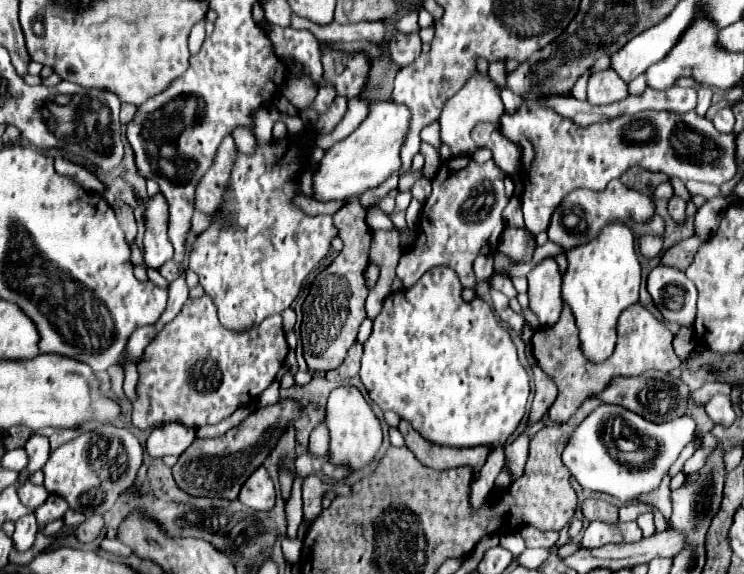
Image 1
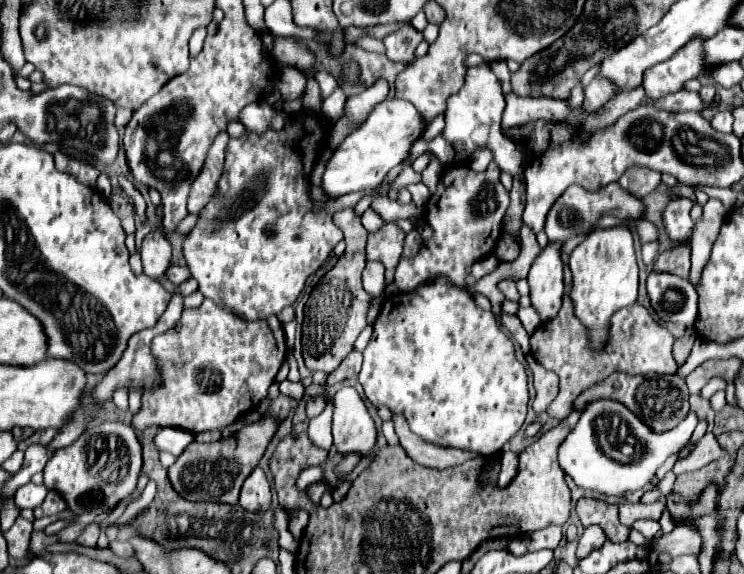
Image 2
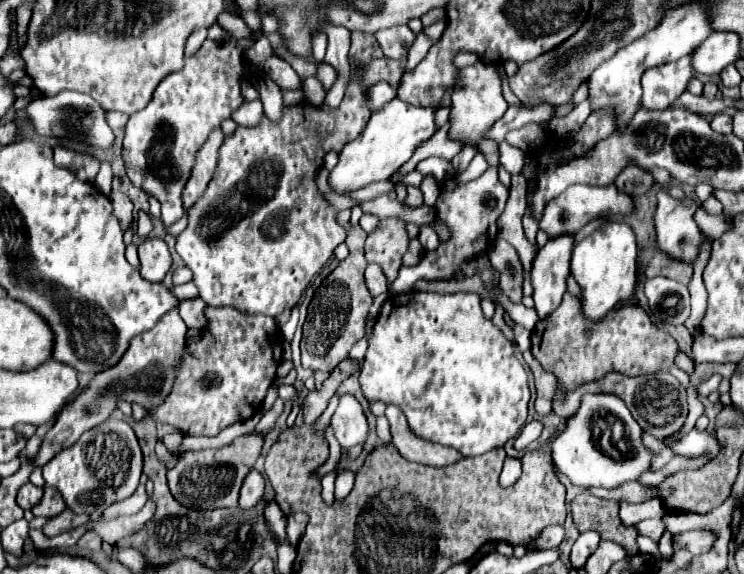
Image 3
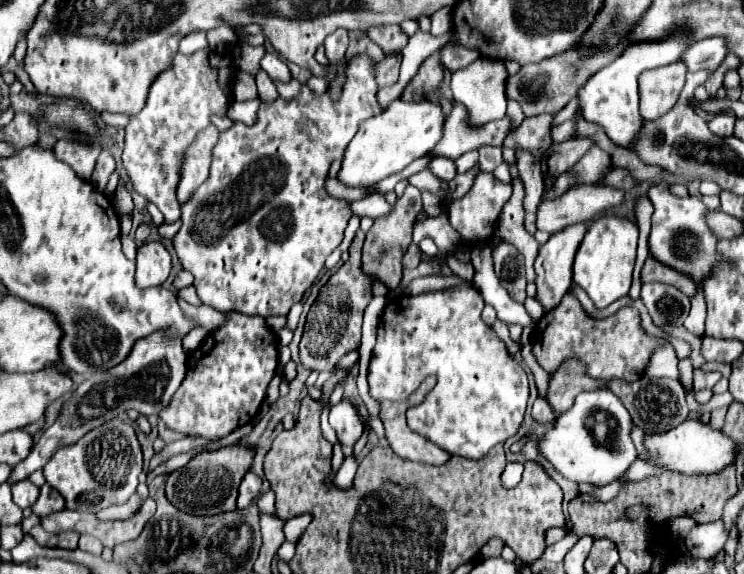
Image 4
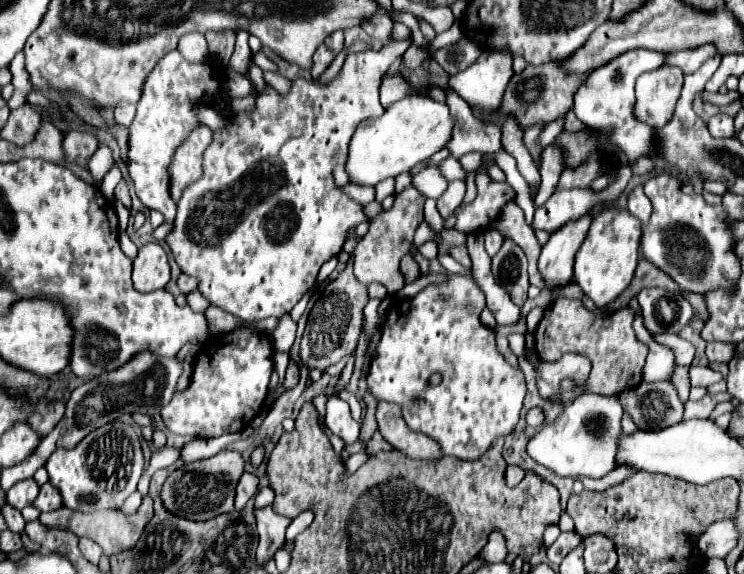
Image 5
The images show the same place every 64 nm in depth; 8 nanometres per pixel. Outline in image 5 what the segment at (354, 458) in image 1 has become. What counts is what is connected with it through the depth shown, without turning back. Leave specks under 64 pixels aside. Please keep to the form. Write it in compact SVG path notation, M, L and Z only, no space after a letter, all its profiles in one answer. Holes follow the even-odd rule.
M328 398L326 426L344 440L344 444L354 444L360 436L360 424L352 418L350 406L340 398Z

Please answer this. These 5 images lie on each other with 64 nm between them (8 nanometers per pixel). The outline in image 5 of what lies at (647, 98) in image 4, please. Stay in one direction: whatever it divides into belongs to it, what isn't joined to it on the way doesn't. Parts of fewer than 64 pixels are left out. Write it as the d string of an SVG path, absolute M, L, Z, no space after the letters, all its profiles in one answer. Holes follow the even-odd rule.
M662 66L652 72L644 72L644 76L640 76L636 82L638 102L634 114L654 128L664 126L674 114L682 82L684 72L680 72L676 66Z

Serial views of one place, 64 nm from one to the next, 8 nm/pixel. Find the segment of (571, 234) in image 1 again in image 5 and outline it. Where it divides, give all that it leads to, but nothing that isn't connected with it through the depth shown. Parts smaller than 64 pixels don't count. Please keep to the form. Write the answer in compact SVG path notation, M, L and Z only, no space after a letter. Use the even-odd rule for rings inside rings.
M620 170L616 182L612 182L608 188L604 188L600 192L596 192L592 188L558 190L546 200L544 206L536 208L532 228L534 230L546 230L546 232L552 234L558 228L562 228L564 224L568 224L572 220L578 220L586 214L592 214L592 210L598 202L612 204L624 192L628 180L630 180L630 172Z

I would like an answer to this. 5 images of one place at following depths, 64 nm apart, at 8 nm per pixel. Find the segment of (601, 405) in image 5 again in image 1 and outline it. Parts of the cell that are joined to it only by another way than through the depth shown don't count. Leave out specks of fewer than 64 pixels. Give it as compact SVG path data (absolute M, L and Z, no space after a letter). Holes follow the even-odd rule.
M614 404L598 406L572 434L568 446L562 452L564 464L584 490L604 492L620 502L638 500L642 494L656 490L670 466L678 460L686 444L690 444L696 432L696 422L688 416L675 418L664 424L654 424L642 416ZM660 446L660 464L654 464L654 474L644 474L648 460L656 458Z

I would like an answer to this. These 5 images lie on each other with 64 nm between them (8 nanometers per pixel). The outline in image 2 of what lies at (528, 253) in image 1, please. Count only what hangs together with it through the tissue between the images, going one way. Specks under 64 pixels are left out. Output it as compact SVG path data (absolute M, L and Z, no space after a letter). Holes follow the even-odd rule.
M502 234L500 236L500 240L498 240L498 244L496 244L496 248L494 248L494 254L498 256L498 260L500 262L510 262L510 260L516 260L518 258L518 254L520 254L520 244L518 244L518 240L514 238L514 236L510 236L510 234Z

